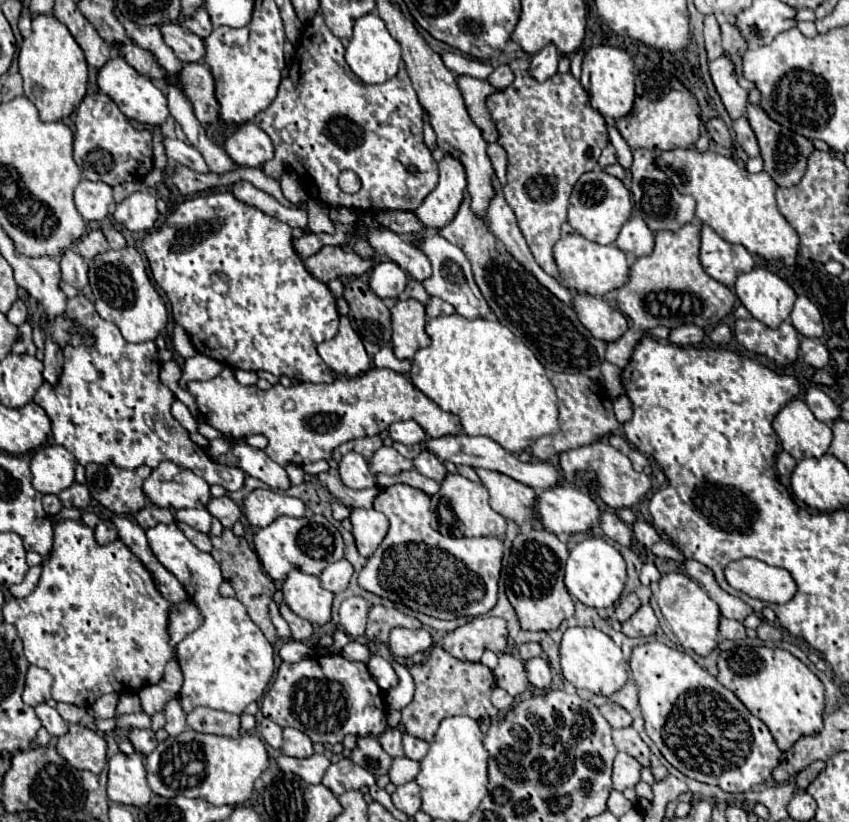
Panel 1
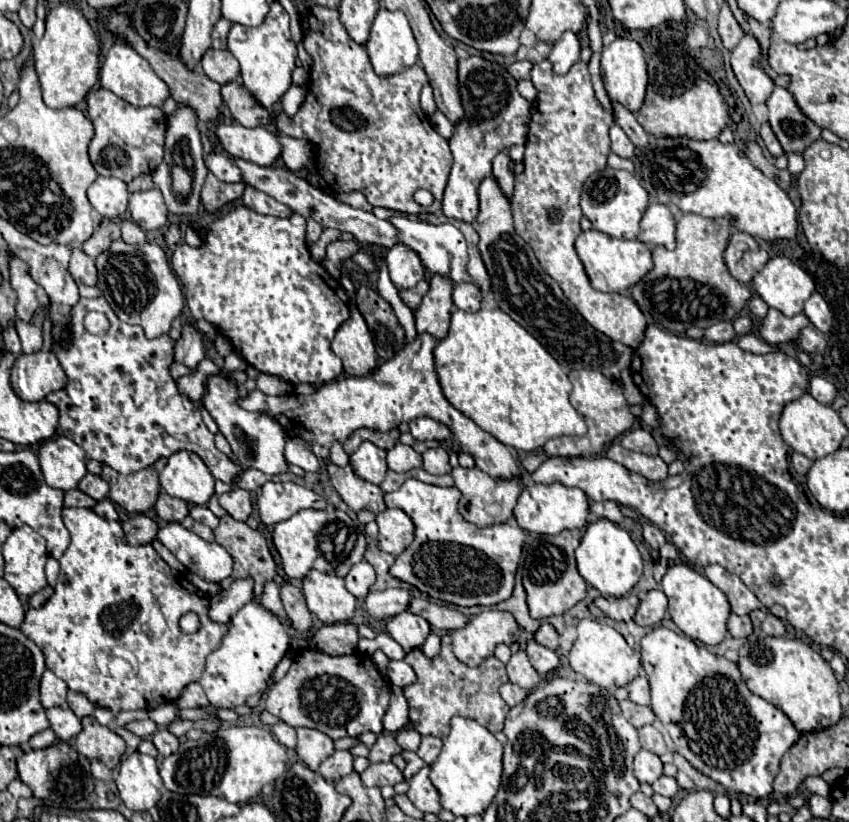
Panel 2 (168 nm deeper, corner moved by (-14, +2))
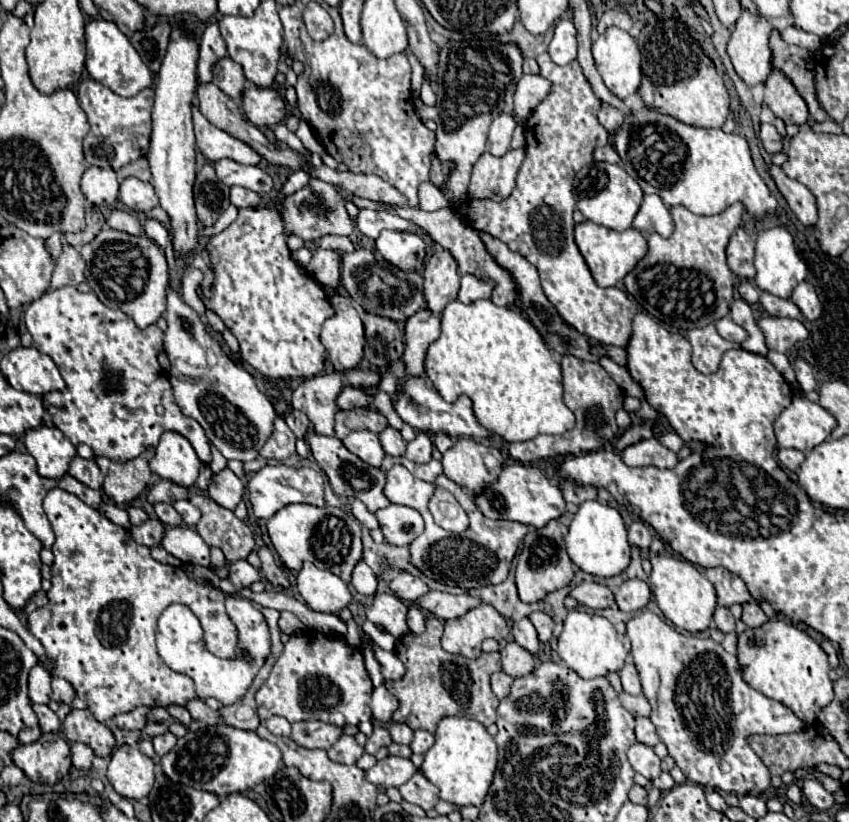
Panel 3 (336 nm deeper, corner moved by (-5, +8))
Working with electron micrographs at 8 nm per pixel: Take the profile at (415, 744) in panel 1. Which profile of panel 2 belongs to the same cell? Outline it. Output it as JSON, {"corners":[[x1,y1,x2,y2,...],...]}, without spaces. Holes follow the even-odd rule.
{"corners":[[423,736,417,754,419,754,427,764,433,764,433,762,437,760,439,752,441,752,441,746,443,746,443,742,441,742,439,738,435,738,435,736]]}

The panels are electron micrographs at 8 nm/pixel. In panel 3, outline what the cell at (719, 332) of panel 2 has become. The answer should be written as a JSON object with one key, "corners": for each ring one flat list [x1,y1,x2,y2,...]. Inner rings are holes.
{"corners":[[730,318,718,320,716,322,716,330,718,330,718,334,722,338,726,338,730,342,738,342,740,344,740,342,744,342,748,338,748,332,742,326,738,326,734,320,730,320]]}

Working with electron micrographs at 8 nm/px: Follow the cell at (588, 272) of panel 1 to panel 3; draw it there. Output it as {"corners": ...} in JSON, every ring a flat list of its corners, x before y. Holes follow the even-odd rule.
{"corners":[[590,220,576,224,576,244,586,260,586,264,590,266,590,272,594,276,594,280,598,282,598,286,614,286,618,280,622,280,644,256,646,256,646,238,640,230,628,228,624,232,616,232,610,230,606,226,594,224]]}

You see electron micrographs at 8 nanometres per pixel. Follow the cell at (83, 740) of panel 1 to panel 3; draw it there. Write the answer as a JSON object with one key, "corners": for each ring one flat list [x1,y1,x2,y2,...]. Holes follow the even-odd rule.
{"corners":[[72,710,62,722,62,732,70,742,88,744,96,756,110,756,116,746,110,728,98,722,90,710]]}

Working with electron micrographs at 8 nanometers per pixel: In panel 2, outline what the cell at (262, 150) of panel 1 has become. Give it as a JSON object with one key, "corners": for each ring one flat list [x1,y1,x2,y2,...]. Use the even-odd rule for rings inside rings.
{"corners":[[235,122,219,124,215,136,231,156,245,158,259,166,271,166,283,152,277,136,263,126,245,128]]}

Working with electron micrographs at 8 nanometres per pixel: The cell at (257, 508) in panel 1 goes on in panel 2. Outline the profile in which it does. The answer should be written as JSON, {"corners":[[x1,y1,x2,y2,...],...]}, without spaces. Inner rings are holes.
{"corners":[[265,482,261,498,257,498,257,510,265,524,277,524,305,508,325,510,327,504,313,490,293,482]]}

